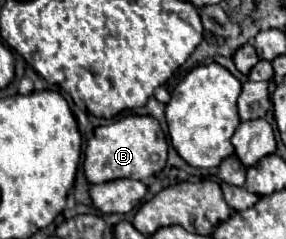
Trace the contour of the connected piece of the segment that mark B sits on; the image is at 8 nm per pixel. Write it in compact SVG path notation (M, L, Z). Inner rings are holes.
M125 116L113 124L99 126L85 150L85 176L91 184L103 184L117 178L147 180L159 174L167 162L167 140L153 116Z

